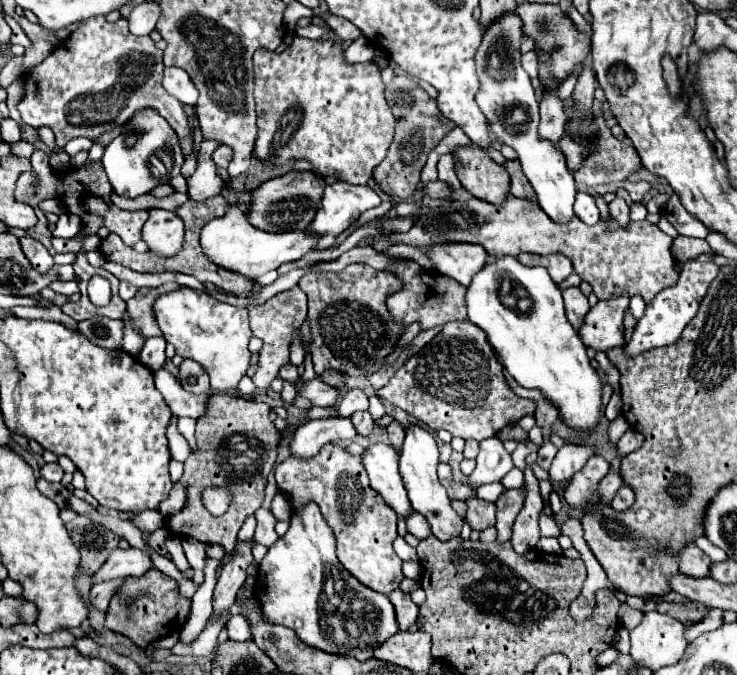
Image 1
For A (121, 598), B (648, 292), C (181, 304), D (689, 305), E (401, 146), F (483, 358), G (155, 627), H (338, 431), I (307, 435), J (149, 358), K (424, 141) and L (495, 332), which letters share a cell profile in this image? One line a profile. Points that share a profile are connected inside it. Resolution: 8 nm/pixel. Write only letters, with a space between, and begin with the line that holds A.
A G
B
C
D
E K
F
H I
J
L

